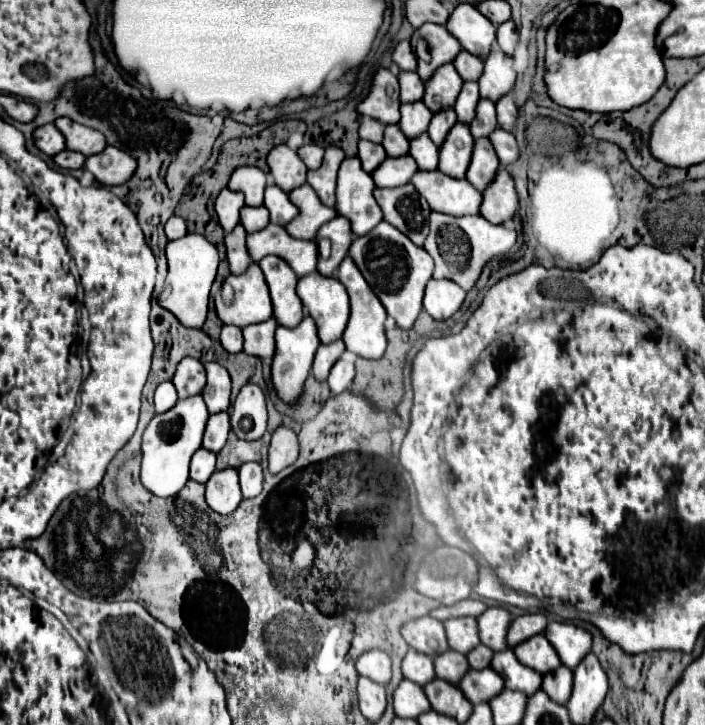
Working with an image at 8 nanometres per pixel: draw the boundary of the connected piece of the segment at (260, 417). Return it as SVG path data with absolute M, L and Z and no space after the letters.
M254 382L242 386L232 406L230 424L238 438L242 440L258 440L266 432L266 396L262 388Z

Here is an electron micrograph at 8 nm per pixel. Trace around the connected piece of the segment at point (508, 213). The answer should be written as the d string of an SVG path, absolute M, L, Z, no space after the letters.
M500 168L494 182L484 190L484 200L480 206L480 214L492 224L504 224L514 218L518 210L518 194L514 188L514 180L508 170Z

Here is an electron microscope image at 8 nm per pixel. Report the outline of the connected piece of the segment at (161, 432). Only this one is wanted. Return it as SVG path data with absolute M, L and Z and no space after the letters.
M200 394L178 400L176 406L164 414L156 414L142 436L142 484L156 496L168 498L182 490L182 486L188 482L188 464L192 454L202 444L204 426L210 412L204 406L204 398Z

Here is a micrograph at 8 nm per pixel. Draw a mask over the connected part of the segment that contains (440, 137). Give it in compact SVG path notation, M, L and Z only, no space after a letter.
M452 108L440 110L438 114L434 114L430 128L428 128L428 136L432 138L432 142L440 148L444 144L444 138L448 136L448 130L452 130L452 126L458 122L456 112Z

